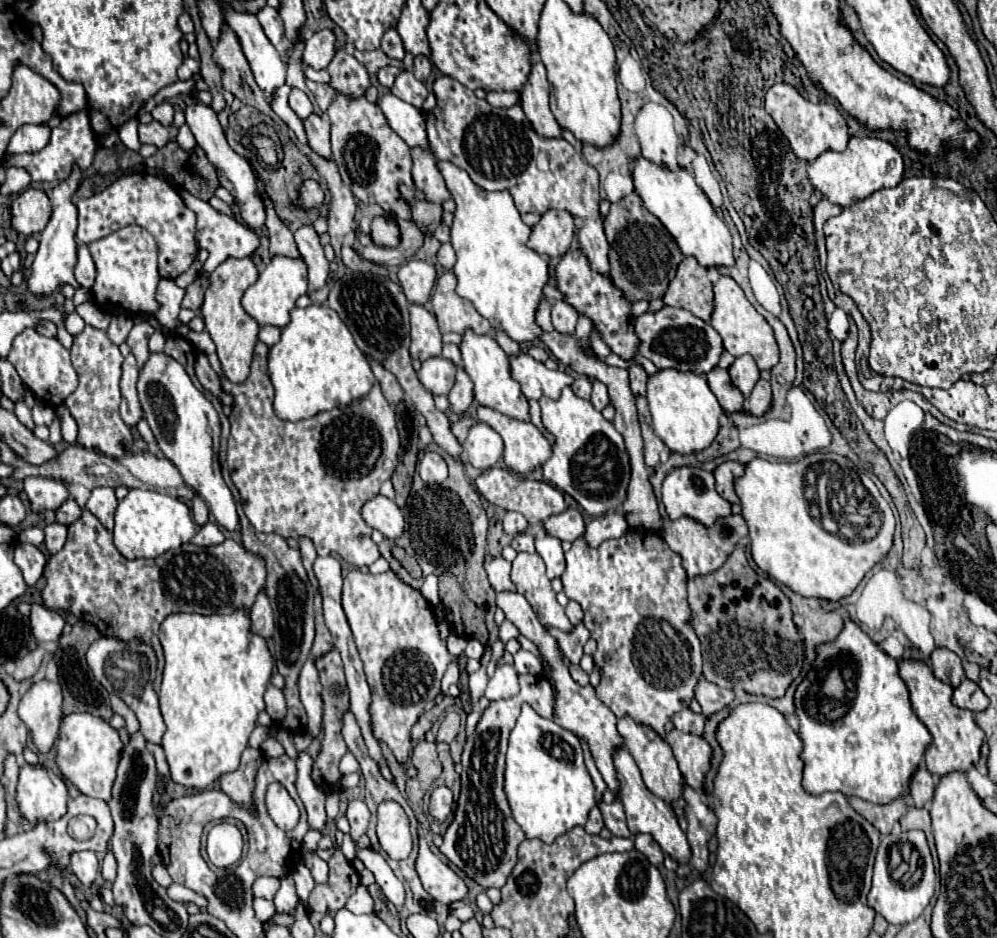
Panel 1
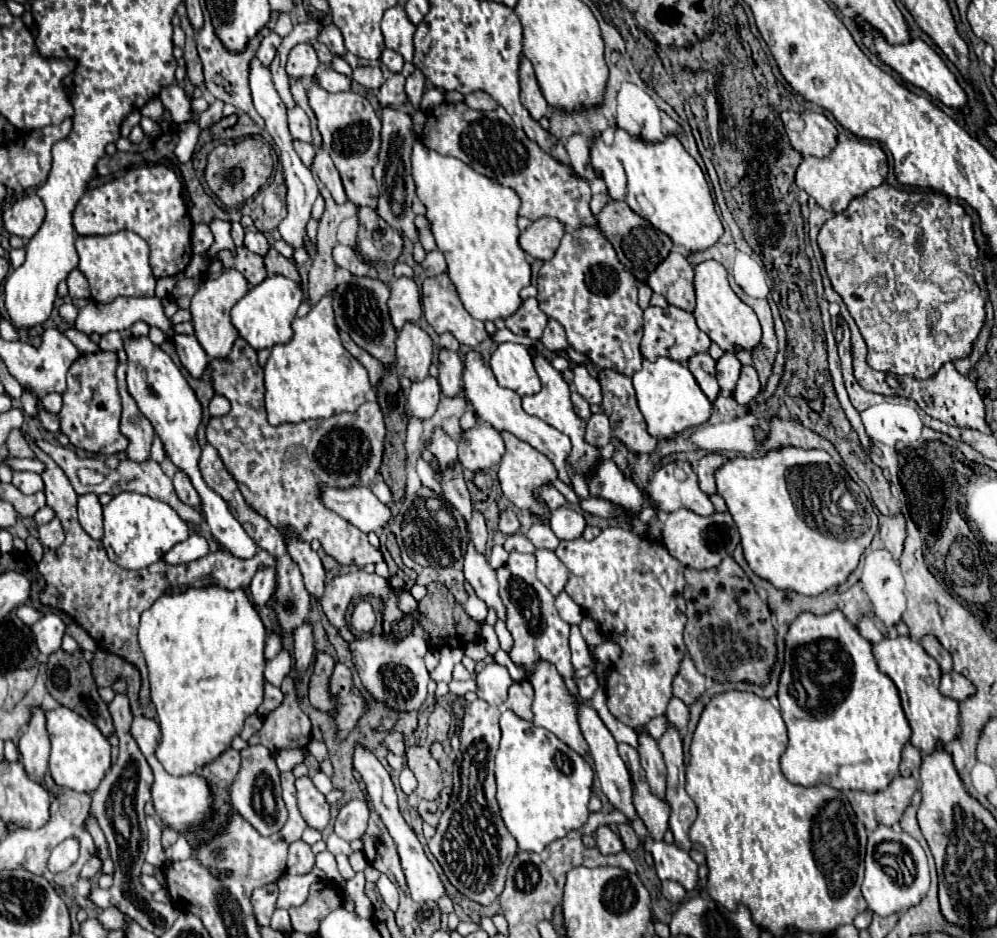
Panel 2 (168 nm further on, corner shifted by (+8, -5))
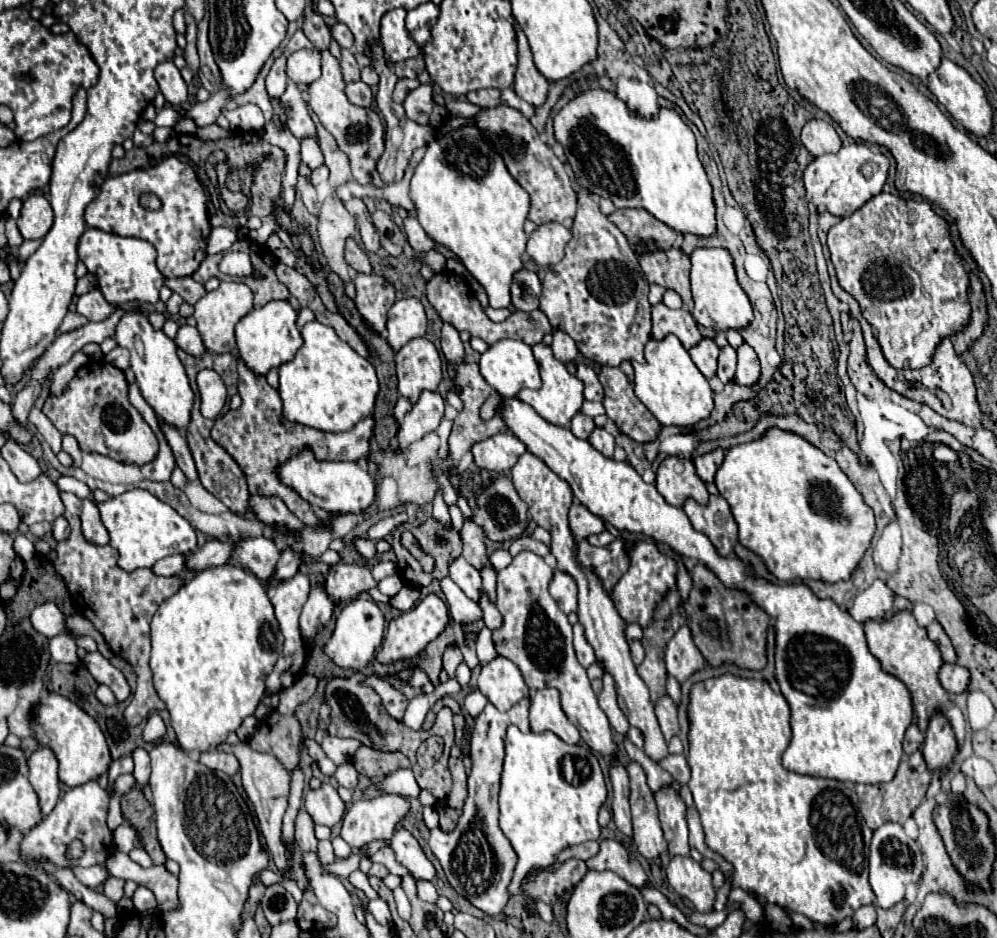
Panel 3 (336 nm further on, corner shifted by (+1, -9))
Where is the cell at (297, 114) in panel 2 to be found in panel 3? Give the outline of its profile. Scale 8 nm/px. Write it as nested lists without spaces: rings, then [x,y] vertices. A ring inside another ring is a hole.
[[[308,136],[308,140],[300,140],[300,156],[310,166],[310,170],[318,168],[324,162],[324,156],[320,156],[320,144],[316,136]]]

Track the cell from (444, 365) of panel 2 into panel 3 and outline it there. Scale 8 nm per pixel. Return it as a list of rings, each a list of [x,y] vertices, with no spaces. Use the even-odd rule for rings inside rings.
[[[450,324],[442,326],[442,352],[444,352],[444,358],[456,366],[464,362],[462,340],[458,336],[458,330]]]

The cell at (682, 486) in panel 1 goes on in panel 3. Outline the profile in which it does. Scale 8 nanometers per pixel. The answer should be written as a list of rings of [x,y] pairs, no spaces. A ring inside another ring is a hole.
[[[670,456],[666,458],[656,474],[656,488],[672,506],[684,506],[688,498],[698,504],[708,504],[706,484],[696,476],[692,460]]]

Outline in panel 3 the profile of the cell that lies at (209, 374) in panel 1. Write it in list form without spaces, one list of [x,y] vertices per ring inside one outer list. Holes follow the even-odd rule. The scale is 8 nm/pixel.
[[[182,326],[182,328],[178,330],[176,346],[180,346],[182,350],[186,350],[188,354],[192,354],[192,356],[196,356],[196,358],[198,358],[198,356],[202,356],[202,354],[206,352],[204,342],[202,342],[202,338],[200,338],[198,330],[196,330],[196,328],[192,328],[192,326]]]

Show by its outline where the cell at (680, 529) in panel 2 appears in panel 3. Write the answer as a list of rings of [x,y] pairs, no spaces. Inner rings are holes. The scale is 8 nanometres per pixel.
[[[710,496],[708,506],[700,506],[694,500],[686,500],[684,512],[692,526],[704,532],[720,556],[730,556],[738,544],[738,528],[732,518],[730,506],[722,496]]]

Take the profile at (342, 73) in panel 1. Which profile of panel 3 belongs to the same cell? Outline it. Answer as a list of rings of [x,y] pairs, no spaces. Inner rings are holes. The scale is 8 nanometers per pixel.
[[[316,12],[308,14],[304,18],[304,28],[302,30],[308,36],[308,40],[314,44],[316,50],[322,52],[322,50],[330,48],[332,36],[330,36],[330,30],[328,30],[328,26],[326,26],[326,22],[324,22],[324,18],[320,14],[316,14]]]

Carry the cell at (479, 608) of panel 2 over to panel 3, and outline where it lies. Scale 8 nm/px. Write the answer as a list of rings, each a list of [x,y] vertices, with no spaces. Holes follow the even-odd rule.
[[[462,556],[456,558],[452,564],[450,564],[450,578],[462,588],[462,592],[474,600],[474,602],[480,602],[480,596],[482,596],[482,578],[480,578],[480,572],[470,566]]]

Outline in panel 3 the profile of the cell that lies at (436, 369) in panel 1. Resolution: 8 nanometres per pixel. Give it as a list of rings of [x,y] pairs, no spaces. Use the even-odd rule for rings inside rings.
[[[422,392],[420,400],[404,416],[398,430],[400,448],[406,448],[414,440],[420,440],[428,432],[436,430],[444,414],[444,398],[438,392]]]

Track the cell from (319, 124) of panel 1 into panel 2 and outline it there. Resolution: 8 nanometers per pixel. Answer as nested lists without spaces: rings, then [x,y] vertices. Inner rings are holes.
[[[325,150],[317,152],[317,156],[315,156],[315,160],[313,160],[313,170],[317,172],[319,180],[327,186],[327,190],[329,190],[331,196],[333,196],[333,200],[335,200],[337,204],[345,204],[345,202],[347,202],[345,188],[343,188],[343,184],[341,184],[339,172],[337,172],[331,156],[329,156]]]

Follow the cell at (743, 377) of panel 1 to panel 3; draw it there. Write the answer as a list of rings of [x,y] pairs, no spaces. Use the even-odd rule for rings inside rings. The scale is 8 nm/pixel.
[[[726,346],[720,350],[720,356],[718,356],[718,378],[728,384],[734,380],[734,374],[736,374],[736,350],[732,346]]]

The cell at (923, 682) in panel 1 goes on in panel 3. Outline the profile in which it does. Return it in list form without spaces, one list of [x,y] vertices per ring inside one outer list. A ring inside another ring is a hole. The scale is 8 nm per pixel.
[[[910,612],[894,614],[892,618],[888,618],[884,622],[870,620],[870,622],[864,624],[864,632],[866,632],[868,648],[878,658],[882,670],[896,676],[898,680],[902,680],[904,686],[910,690],[914,712],[918,716],[916,724],[924,732],[928,728],[928,720],[936,712],[944,712],[946,702],[950,700],[950,694],[944,692],[944,688],[942,688],[942,684],[938,680],[940,664],[944,664],[944,660],[940,656],[940,650],[928,638],[926,630],[916,626],[916,620],[914,620],[914,616]]]

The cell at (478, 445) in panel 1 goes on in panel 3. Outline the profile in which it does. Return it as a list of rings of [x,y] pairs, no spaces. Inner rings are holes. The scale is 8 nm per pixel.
[[[508,430],[498,432],[488,440],[482,440],[480,444],[472,446],[472,456],[476,466],[492,472],[510,470],[516,464],[518,456],[524,452],[526,452],[524,444]]]

